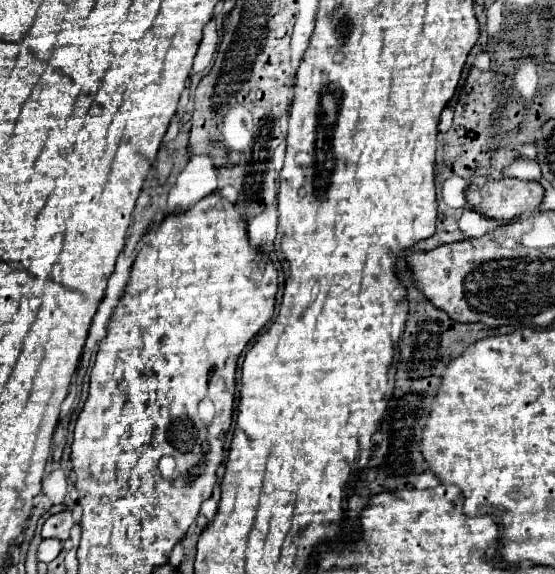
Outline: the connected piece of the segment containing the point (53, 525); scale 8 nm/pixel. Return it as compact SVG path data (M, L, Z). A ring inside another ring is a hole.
M63 510L59 514L53 514L47 518L47 522L43 524L41 536L43 538L59 538L59 540L67 540L69 532L73 528L73 516L69 510Z

